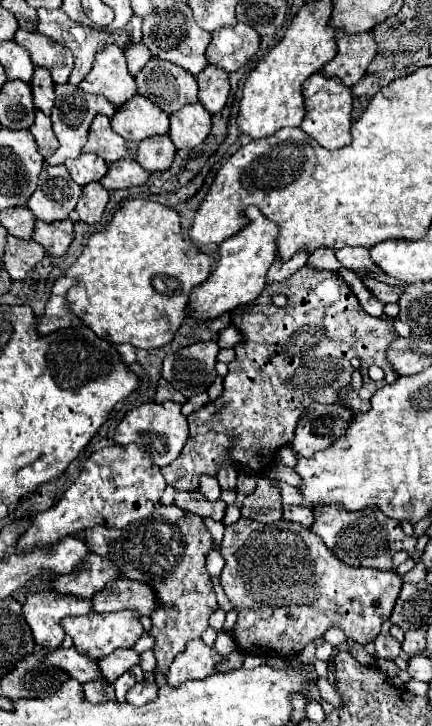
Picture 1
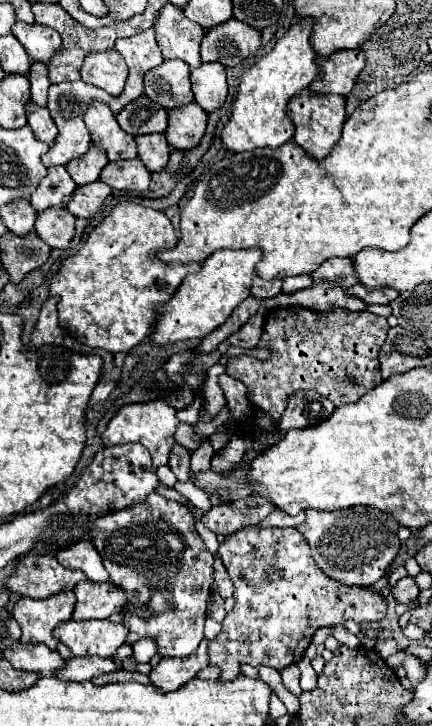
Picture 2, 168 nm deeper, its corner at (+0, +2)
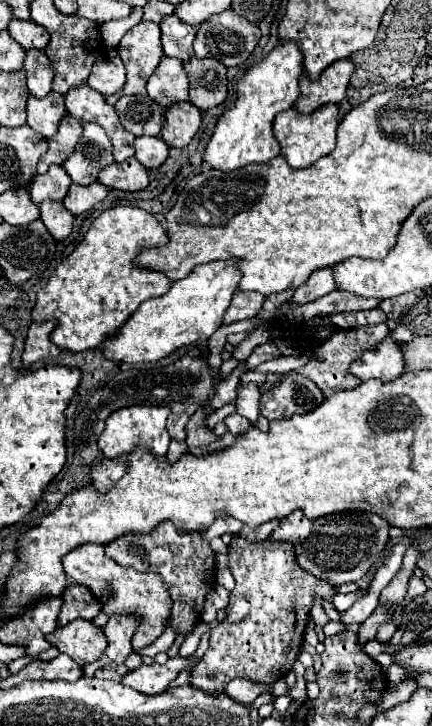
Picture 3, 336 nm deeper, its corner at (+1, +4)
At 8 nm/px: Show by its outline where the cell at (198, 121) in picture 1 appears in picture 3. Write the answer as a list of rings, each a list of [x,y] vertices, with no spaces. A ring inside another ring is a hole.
[[[189,101],[175,103],[165,111],[165,125],[161,131],[169,147],[187,147],[201,127],[203,113]]]

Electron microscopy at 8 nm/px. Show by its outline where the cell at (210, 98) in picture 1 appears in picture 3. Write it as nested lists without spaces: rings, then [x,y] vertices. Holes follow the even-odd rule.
[[[191,57],[185,63],[189,75],[189,101],[201,111],[221,105],[227,97],[225,65],[217,59]]]

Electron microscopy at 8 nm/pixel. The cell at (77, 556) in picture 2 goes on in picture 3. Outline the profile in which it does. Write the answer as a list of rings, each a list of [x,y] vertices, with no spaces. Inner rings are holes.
[[[95,543],[79,545],[77,549],[69,551],[63,557],[63,569],[65,569],[67,577],[71,577],[71,581],[81,583],[91,589],[91,593],[103,603],[103,613],[107,613],[107,615],[135,613],[143,619],[143,623],[139,625],[139,629],[133,635],[135,653],[139,653],[141,649],[151,645],[165,631],[165,623],[167,623],[169,611],[171,611],[171,597],[159,575],[139,573],[133,569],[121,567],[115,561],[107,559],[103,547],[95,545]]]

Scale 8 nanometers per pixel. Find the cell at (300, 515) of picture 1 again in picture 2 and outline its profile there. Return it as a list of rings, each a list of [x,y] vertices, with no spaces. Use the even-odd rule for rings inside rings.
[[[272,511],[268,517],[264,517],[258,523],[258,527],[296,527],[296,525],[300,525],[300,521],[304,521],[304,513],[292,517],[292,515],[286,515],[286,513]]]

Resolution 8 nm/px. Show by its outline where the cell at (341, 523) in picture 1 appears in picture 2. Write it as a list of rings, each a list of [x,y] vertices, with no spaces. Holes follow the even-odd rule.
[[[356,507],[348,511],[306,511],[306,519],[296,527],[310,545],[316,565],[334,581],[342,585],[368,587],[378,581],[392,565],[400,551],[400,539],[396,535],[398,523],[392,515],[380,513],[370,507]]]

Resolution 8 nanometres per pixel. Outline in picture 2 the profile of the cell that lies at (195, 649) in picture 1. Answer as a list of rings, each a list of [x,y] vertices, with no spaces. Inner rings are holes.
[[[202,639],[198,649],[188,657],[162,657],[162,661],[156,667],[152,667],[148,677],[156,689],[168,693],[186,685],[206,665],[208,665],[208,639]]]

